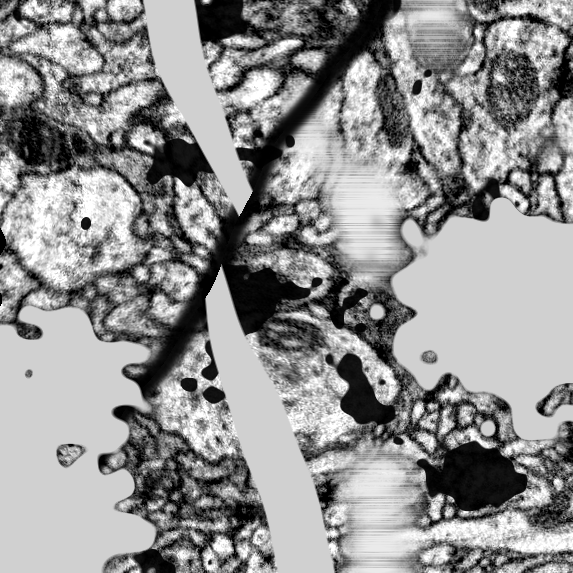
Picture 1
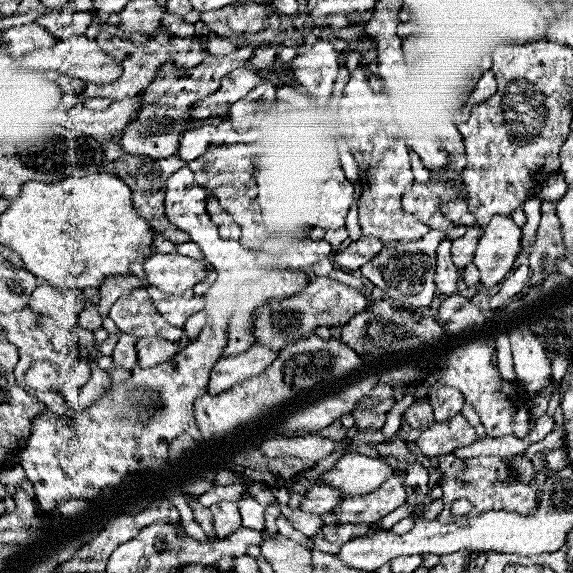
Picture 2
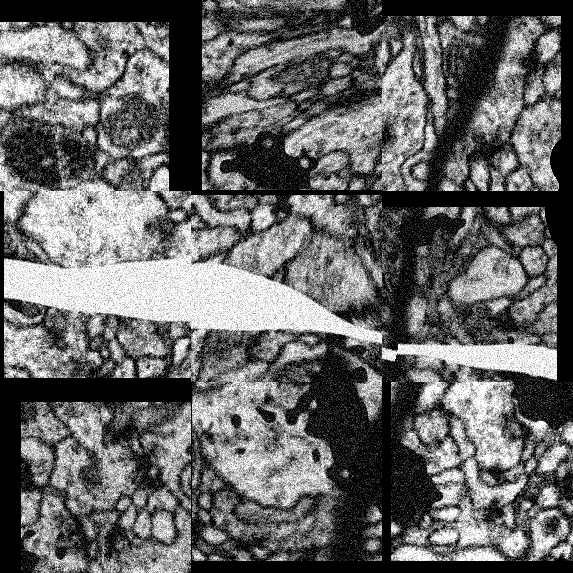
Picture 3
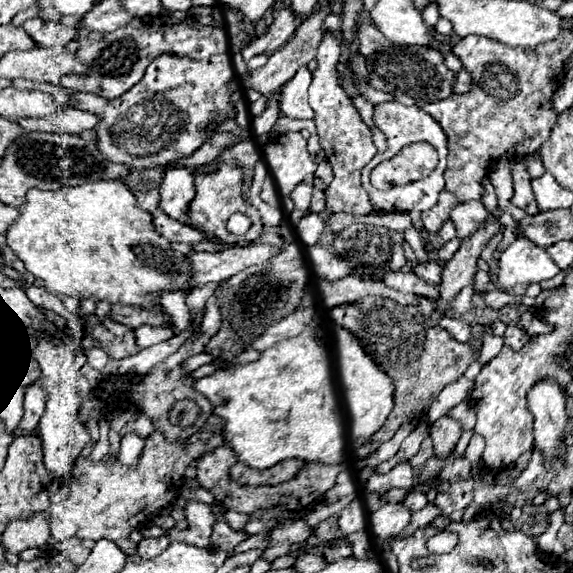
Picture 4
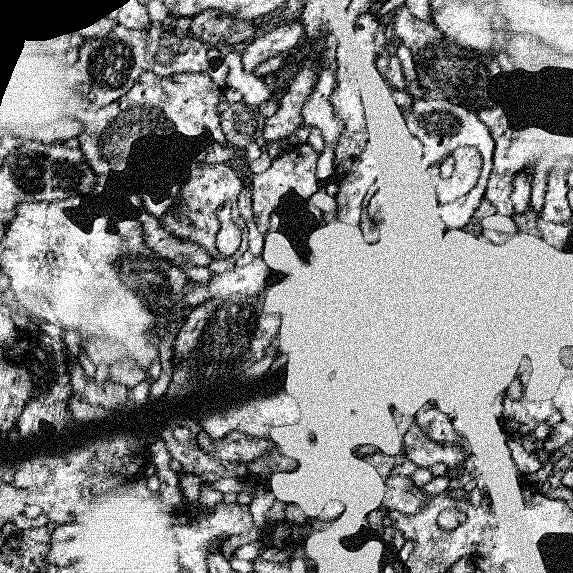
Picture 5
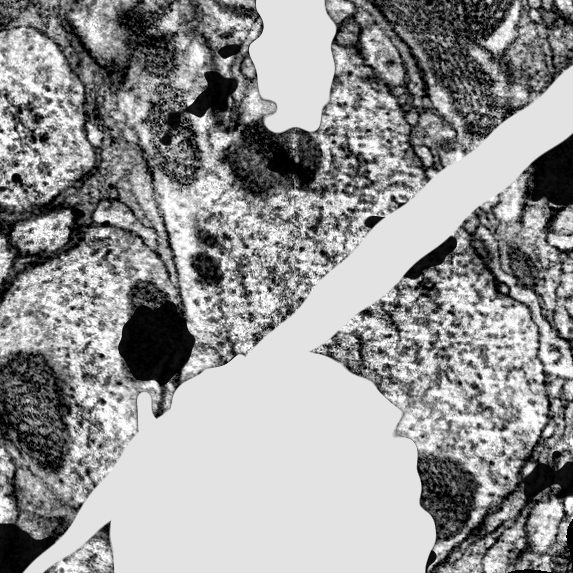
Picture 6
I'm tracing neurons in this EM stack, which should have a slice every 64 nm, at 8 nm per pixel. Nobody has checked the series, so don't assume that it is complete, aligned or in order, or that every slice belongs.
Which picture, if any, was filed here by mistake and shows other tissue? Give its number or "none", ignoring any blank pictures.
6

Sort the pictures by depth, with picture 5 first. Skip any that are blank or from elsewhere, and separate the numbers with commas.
5, 4, 3, 2, 1

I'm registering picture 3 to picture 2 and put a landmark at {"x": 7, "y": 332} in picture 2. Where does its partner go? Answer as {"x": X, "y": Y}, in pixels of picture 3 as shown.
{"x": 20, "y": 351}

